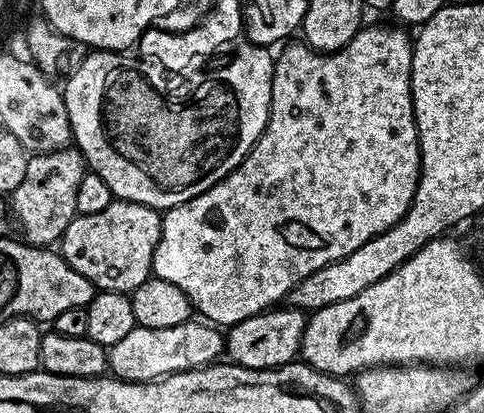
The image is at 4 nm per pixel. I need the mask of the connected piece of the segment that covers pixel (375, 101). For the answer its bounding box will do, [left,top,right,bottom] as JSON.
[152,25,420,329]

